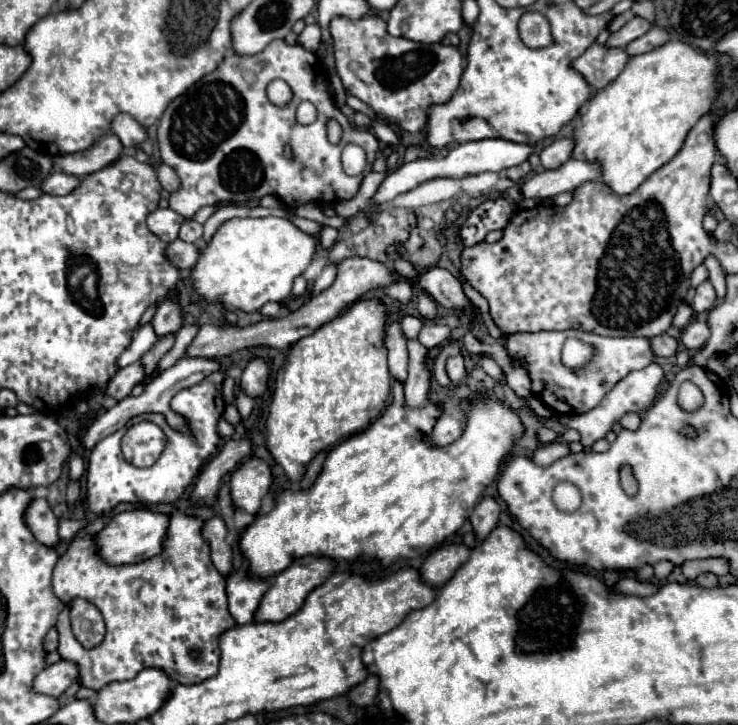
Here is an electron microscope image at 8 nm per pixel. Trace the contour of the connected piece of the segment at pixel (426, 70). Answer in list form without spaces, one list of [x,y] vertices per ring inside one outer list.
[[[377,15],[361,19],[333,17],[331,35],[335,43],[337,75],[345,89],[365,101],[379,119],[397,123],[409,133],[427,127],[427,115],[433,105],[449,101],[463,73],[463,57],[453,45],[423,45],[405,37],[387,33],[387,23]]]

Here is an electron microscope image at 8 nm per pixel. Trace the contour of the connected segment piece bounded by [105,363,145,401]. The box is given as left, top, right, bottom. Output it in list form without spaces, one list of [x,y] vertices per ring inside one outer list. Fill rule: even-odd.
[[[133,363],[133,365],[127,365],[125,369],[119,369],[117,375],[107,383],[107,389],[105,389],[105,395],[121,401],[125,397],[131,395],[131,389],[143,379],[145,371],[141,367],[141,363]]]

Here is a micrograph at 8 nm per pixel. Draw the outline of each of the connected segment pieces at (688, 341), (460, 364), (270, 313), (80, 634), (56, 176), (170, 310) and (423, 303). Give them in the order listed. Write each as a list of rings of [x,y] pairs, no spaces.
[[[693,321],[693,323],[689,323],[685,327],[685,333],[681,335],[681,343],[689,351],[699,351],[699,347],[703,347],[707,339],[709,339],[709,325],[707,325],[707,321]]]
[[[458,355],[456,357],[450,357],[446,361],[446,372],[451,379],[451,383],[461,383],[465,377],[467,377],[467,371],[465,371],[464,357]]]
[[[265,303],[265,305],[259,309],[259,313],[261,313],[263,317],[283,317],[283,315],[289,313],[289,309],[287,309],[287,307],[281,307],[279,303]]]
[[[83,599],[71,603],[71,625],[77,641],[85,649],[97,647],[105,637],[105,623],[99,609]]]
[[[55,171],[55,173],[51,173],[51,175],[43,181],[41,189],[43,189],[45,193],[49,193],[49,195],[67,195],[67,193],[71,193],[79,183],[81,183],[79,177],[69,175],[69,173],[63,173],[63,171]]]
[[[167,299],[167,301],[163,301],[159,305],[151,325],[153,325],[155,333],[161,337],[161,335],[167,335],[169,331],[177,333],[181,329],[181,325],[183,325],[183,317],[185,317],[183,315],[183,307],[177,301]]]
[[[419,293],[417,307],[419,307],[419,317],[423,321],[431,321],[431,319],[437,317],[437,303],[431,297],[427,297],[425,293]]]

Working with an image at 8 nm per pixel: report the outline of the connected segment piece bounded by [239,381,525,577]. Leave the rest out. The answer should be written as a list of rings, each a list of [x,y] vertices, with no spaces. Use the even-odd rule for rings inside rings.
[[[395,381],[395,383],[393,383],[393,403],[387,407],[387,411],[385,411],[379,419],[375,419],[365,431],[361,431],[361,433],[357,433],[357,435],[345,439],[343,443],[339,443],[337,447],[333,447],[333,449],[329,451],[329,455],[327,455],[327,459],[325,459],[325,465],[323,465],[323,471],[321,471],[321,475],[317,477],[317,481],[313,483],[311,489],[307,489],[307,491],[283,491],[283,493],[279,495],[275,507],[273,507],[273,511],[267,513],[267,515],[257,517],[257,519],[245,529],[239,547],[241,547],[243,555],[245,555],[245,559],[249,561],[249,571],[251,571],[251,575],[255,575],[255,577],[271,577],[271,575],[275,575],[277,571],[287,569],[287,567],[293,563],[293,559],[305,557],[305,555],[309,555],[309,553],[311,553],[311,555],[327,555],[327,557],[337,559],[337,561],[339,561],[339,559],[349,559],[349,561],[353,561],[353,559],[357,559],[357,557],[367,557],[367,559],[373,559],[373,557],[375,557],[375,559],[379,559],[383,565],[391,565],[393,561],[397,561],[397,559],[401,559],[401,557],[413,559],[413,557],[419,557],[419,555],[425,555],[425,553],[437,549],[447,537],[451,537],[453,533],[457,533],[457,531],[463,527],[463,523],[465,523],[467,517],[469,517],[469,507],[475,507],[475,503],[479,501],[479,497],[483,495],[483,491],[497,479],[499,469],[501,469],[501,461],[511,453],[515,441],[519,441],[519,439],[523,437],[523,433],[525,433],[519,415],[517,415],[513,409],[509,409],[507,405],[499,403],[497,399],[489,399],[485,393],[477,393],[473,399],[469,399],[465,411],[467,411],[467,421],[465,421],[465,429],[463,429],[461,437],[459,437],[455,443],[451,443],[451,445],[435,447],[435,445],[429,443],[427,435],[431,435],[435,421],[437,421],[437,419],[441,417],[441,413],[443,413],[443,407],[441,407],[439,403],[435,403],[435,401],[427,401],[425,407],[407,407],[407,405],[405,405],[405,399],[403,399],[403,385],[401,385],[399,381]]]

